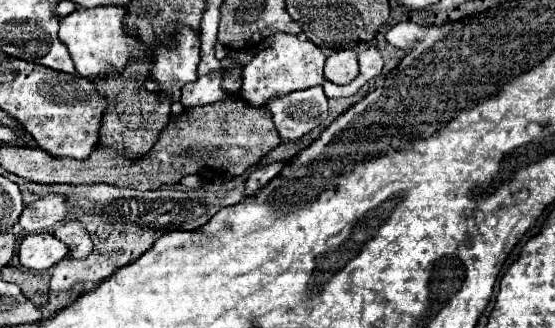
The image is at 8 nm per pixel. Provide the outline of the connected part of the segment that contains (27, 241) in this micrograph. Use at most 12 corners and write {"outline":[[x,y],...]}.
{"outline":[[49,232],[19,242],[21,266],[43,272],[67,256],[67,246]]}

